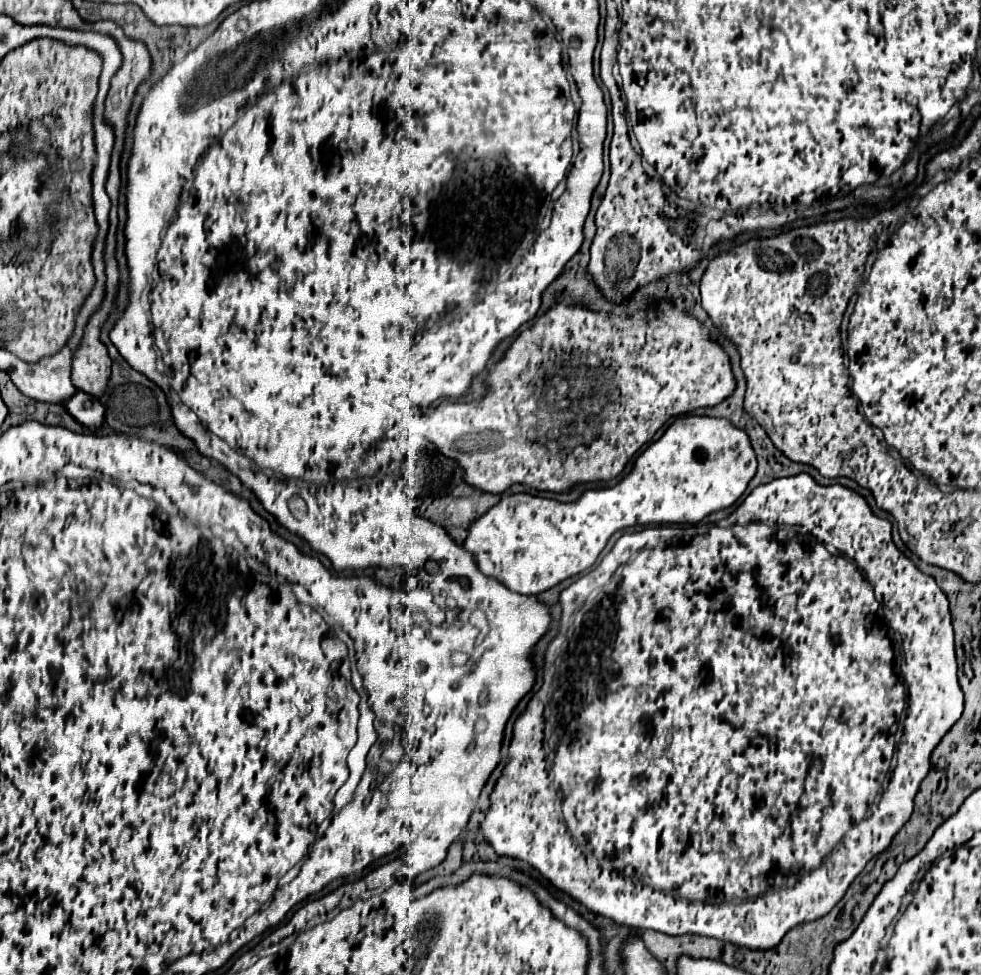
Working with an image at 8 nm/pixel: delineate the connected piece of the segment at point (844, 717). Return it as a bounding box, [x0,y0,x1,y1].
[481,473,964,949]

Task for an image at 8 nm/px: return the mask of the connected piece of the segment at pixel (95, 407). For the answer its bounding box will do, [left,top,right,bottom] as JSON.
[63,391,103,427]

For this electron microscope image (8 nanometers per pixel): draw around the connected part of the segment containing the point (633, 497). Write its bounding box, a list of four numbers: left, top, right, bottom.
[463,417,757,595]

